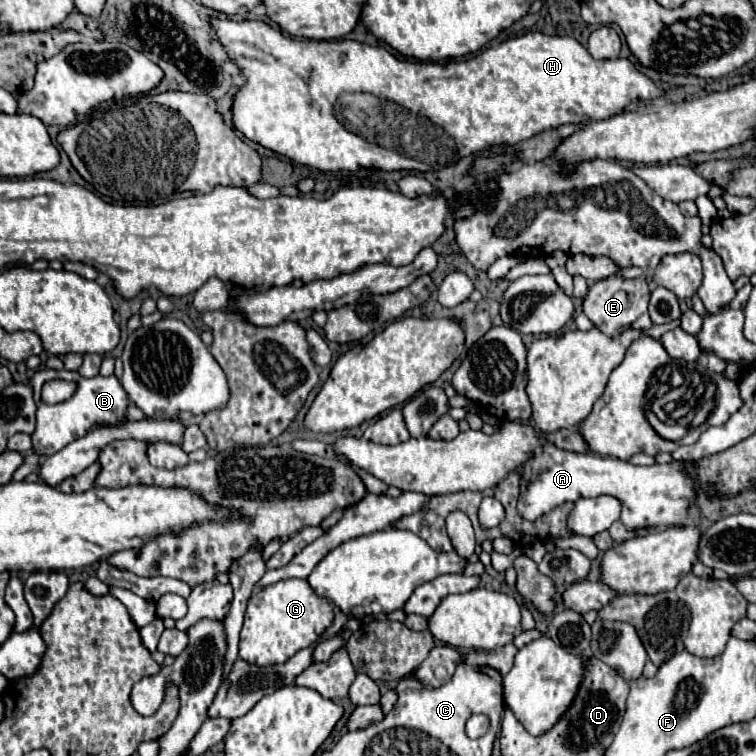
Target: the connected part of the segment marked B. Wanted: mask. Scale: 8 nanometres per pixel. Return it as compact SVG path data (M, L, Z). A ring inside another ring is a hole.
M43 369L37 371L31 379L33 391L35 391L35 403L37 403L37 429L33 433L33 451L39 455L39 463L43 463L45 459L53 453L61 450L69 443L73 443L79 437L85 437L89 431L97 429L97 427L111 427L117 423L123 423L127 419L127 409L131 405L127 391L121 387L121 381L111 375L111 377L93 377L93 379L85 379L81 377L77 371L53 371L53 369ZM49 379L65 379L77 385L77 391L73 393L71 399L67 399L61 405L47 405L41 399L41 389Z

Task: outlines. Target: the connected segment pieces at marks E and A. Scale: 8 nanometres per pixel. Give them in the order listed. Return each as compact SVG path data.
M607 277L589 287L589 293L583 301L583 313L595 323L597 329L601 329L609 337L617 337L629 327L635 329L647 329L651 327L649 313L647 313L647 303L649 303L649 287L645 277L639 279L625 279L625 277Z
M543 444L521 466L521 501L518 501L517 509L525 519L535 521L565 501L575 503L577 497L613 495L621 501L621 521L627 529L681 525L689 513L693 497L693 481L681 471L681 467L683 461L675 461L671 465L639 467L613 457L573 453L558 449L553 444Z

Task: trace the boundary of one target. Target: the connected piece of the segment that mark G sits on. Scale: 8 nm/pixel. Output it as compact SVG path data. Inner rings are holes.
M285 579L257 589L247 605L239 657L259 667L285 663L299 649L315 643L319 635L333 623L333 617L333 603L329 603L329 599L321 599L313 587L309 587L307 579Z

